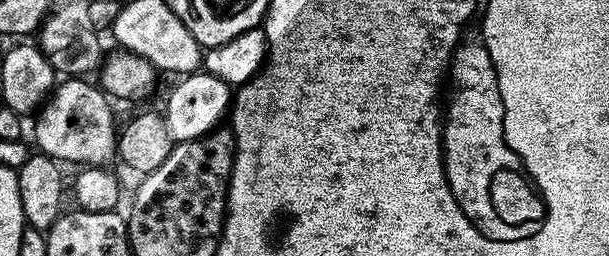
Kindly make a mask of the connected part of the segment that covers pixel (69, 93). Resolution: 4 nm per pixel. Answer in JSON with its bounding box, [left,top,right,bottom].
[35,79,118,166]

